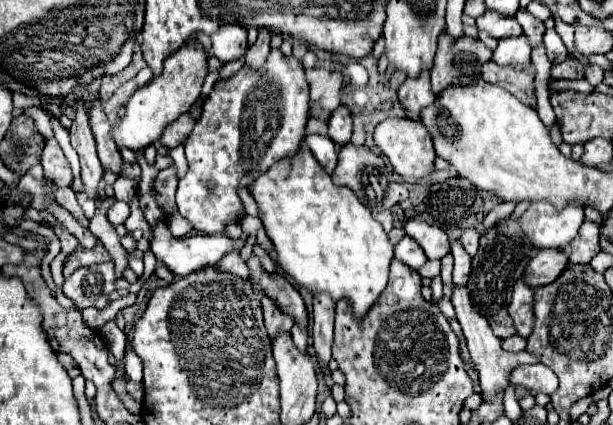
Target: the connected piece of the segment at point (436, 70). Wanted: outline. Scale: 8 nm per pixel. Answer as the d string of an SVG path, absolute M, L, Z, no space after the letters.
M442 33L438 37L438 51L432 67L432 91L438 95L448 85L470 83L474 77L480 77L480 67L490 59L492 59L492 51L480 39L472 39L472 37L450 39L450 35Z

